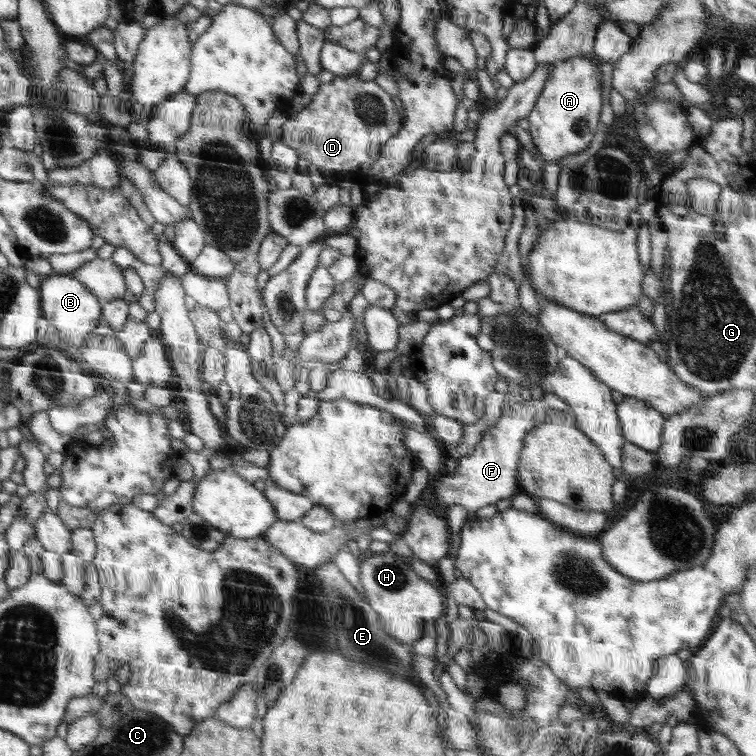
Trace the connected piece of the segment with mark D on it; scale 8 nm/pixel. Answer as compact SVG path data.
M358 75L335 76L328 84L320 83L316 94L311 96L310 104L295 115L290 115L281 132L281 141L291 146L300 159L317 166L325 180L332 180L332 176L340 172L364 172L366 168L371 168L383 154L384 143L403 125L404 117L397 99L386 93L375 80L364 81Z

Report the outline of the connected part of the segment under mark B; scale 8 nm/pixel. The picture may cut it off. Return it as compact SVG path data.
M51 274L46 279L37 283L39 285L40 294L42 295L44 318L50 320L56 328L60 328L60 332L65 334L65 339L70 345L75 347L82 346L88 342L88 339L93 334L93 330L98 326L101 320L101 306L99 298L92 294L91 291L83 285L83 282L77 278L70 276L70 274Z

